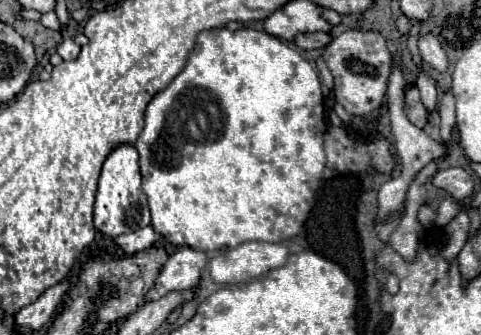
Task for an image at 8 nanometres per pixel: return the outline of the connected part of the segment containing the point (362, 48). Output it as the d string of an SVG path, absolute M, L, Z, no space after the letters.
M346 30L338 38L334 38L330 46L324 48L322 56L334 76L336 102L340 102L348 114L370 116L382 106L392 68L392 58L386 48L386 40L378 32Z

